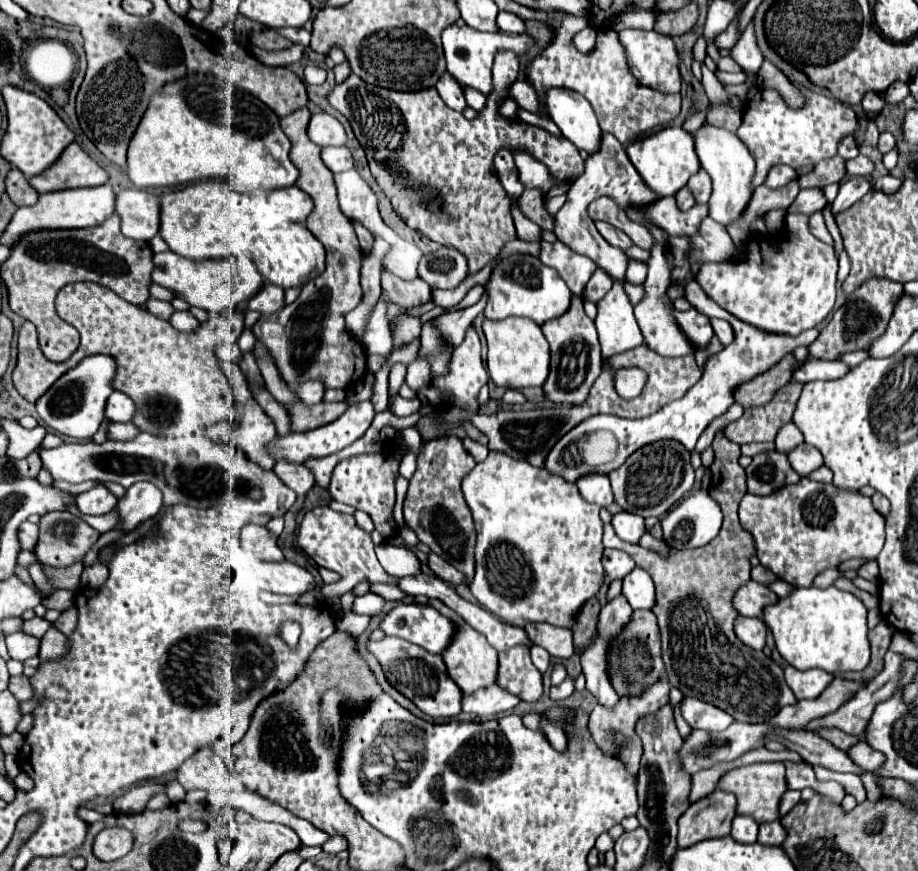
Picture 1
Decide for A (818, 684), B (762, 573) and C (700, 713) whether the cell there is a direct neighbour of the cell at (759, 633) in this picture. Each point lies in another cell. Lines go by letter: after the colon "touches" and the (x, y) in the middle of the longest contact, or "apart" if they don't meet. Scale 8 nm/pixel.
A: apart
B: apart
C: apart

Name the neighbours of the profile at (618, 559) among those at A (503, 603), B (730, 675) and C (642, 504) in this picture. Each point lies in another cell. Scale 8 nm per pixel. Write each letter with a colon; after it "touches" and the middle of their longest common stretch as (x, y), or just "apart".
A: touches (602, 565)
B: touches (625, 552)
C: apart

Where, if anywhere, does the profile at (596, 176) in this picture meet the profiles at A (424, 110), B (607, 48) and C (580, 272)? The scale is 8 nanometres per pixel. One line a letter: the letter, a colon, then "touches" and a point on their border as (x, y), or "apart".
A: touches (584, 169)
B: touches (614, 137)
C: touches (568, 246)

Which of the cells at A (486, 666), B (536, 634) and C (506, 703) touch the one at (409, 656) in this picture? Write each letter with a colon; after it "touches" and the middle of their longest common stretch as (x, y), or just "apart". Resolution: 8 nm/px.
A: touches (450, 676)
B: apart
C: touches (461, 705)

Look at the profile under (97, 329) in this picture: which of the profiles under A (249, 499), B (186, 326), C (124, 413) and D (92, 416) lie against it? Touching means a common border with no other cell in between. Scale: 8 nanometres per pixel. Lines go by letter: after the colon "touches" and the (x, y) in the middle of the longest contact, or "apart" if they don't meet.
A: touches (156, 434)
B: touches (180, 330)
C: touches (132, 399)
D: touches (77, 363)

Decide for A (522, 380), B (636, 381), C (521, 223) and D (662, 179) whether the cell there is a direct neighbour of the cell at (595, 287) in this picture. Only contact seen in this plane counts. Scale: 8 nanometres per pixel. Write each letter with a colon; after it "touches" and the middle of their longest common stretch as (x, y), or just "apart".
A: apart
B: apart
C: apart
D: apart

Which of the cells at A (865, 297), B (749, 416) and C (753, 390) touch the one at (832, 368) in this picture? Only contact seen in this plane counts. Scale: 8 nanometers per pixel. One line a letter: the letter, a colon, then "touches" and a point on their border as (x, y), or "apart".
A: touches (823, 359)
B: touches (797, 381)
C: touches (795, 370)

